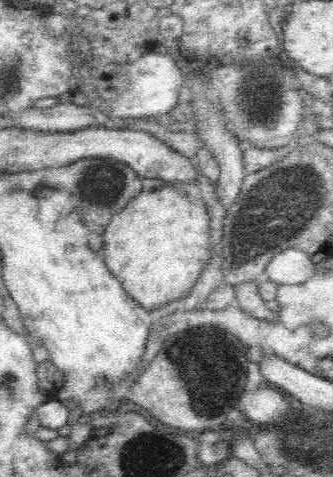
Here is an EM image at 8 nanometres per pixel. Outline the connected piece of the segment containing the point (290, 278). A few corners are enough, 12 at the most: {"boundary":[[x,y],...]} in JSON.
{"boundary":[[302,250],[274,256],[264,280],[278,286],[304,284],[316,264]]}

